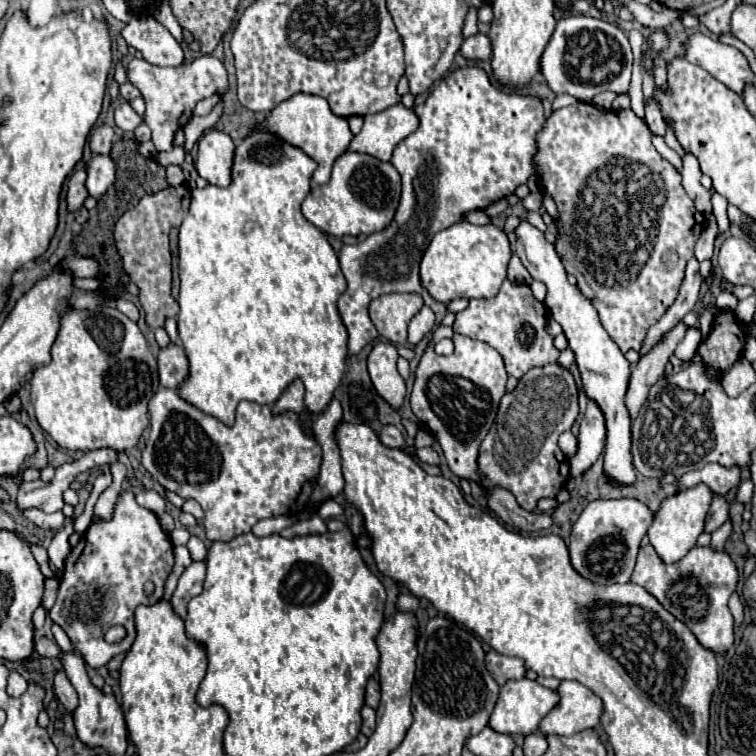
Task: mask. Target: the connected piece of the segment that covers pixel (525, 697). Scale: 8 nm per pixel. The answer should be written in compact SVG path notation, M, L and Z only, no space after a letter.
M520 679L520 681L510 681L504 687L500 687L500 697L498 703L494 707L494 713L490 717L490 727L498 733L520 733L520 735L530 735L540 731L540 721L560 703L560 695L558 691L552 691L548 687L542 687L538 681L530 681L530 679Z

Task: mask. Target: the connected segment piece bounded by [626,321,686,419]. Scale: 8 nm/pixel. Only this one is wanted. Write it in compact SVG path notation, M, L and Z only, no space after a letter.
M684 321L676 323L662 339L660 343L656 343L646 355L640 357L640 361L632 367L632 375L630 375L630 387L626 393L626 407L634 419L634 415L638 413L638 407L646 401L648 389L664 375L664 367L670 359L670 355L676 351L678 343L682 341L686 333L686 325Z

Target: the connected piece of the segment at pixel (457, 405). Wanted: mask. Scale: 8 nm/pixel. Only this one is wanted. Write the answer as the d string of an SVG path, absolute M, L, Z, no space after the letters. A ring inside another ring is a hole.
M454 333L452 339L456 349L448 357L436 355L432 347L426 349L416 369L410 405L414 415L438 437L450 469L462 479L474 479L480 483L476 473L478 447L496 419L500 399L506 395L508 373L502 355L498 355L498 351L494 351L488 343L458 333ZM462 379L466 381L462 383ZM468 381L474 387L466 387Z

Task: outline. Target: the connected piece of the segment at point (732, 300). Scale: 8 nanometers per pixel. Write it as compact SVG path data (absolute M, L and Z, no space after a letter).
M720 291L716 297L716 307L718 309L736 309L738 305L738 297L732 291Z

